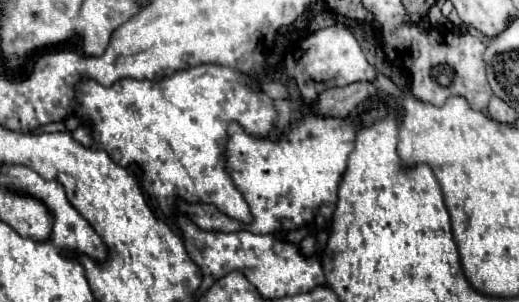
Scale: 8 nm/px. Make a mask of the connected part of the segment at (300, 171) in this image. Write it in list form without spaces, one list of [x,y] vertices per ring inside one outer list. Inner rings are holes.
[[[383,102],[377,110],[363,114],[359,120],[335,120],[321,116],[303,116],[303,122],[293,126],[283,140],[257,140],[247,136],[237,124],[229,128],[229,142],[225,148],[227,170],[235,186],[245,196],[251,206],[253,222],[243,226],[237,220],[221,214],[211,204],[179,204],[181,212],[187,212],[189,218],[203,230],[221,230],[235,232],[247,228],[255,234],[273,234],[281,230],[295,230],[307,222],[317,222],[325,226],[331,220],[331,214],[337,204],[337,186],[345,172],[347,158],[353,150],[355,132],[363,126],[369,126],[377,118],[383,118],[391,108]]]

